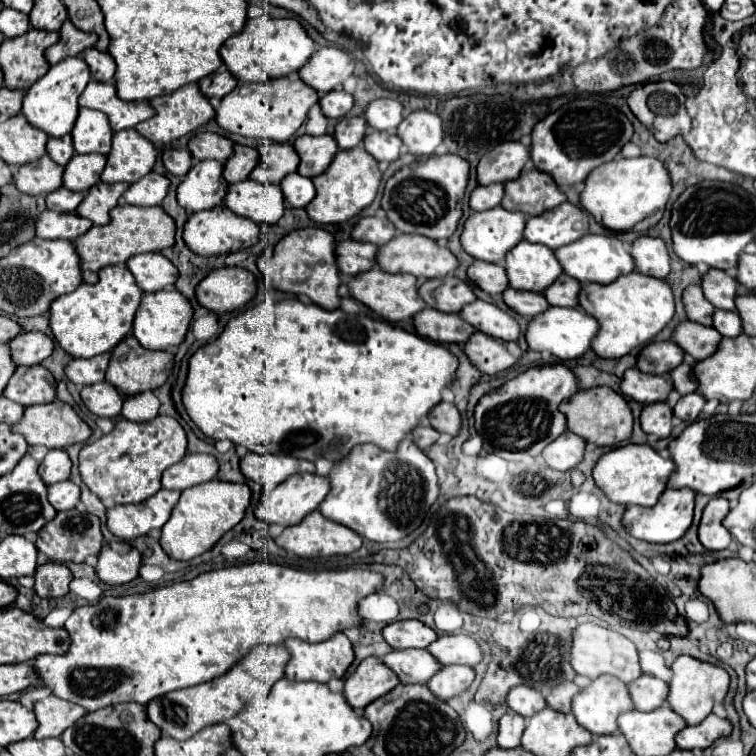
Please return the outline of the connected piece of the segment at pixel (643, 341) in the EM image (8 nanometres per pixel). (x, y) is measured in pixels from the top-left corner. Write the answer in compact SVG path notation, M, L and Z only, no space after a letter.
M637 271L621 275L609 285L585 285L579 293L579 303L589 315L601 321L593 349L605 359L619 359L629 351L647 345L675 315L675 299L669 283L665 279L649 277Z

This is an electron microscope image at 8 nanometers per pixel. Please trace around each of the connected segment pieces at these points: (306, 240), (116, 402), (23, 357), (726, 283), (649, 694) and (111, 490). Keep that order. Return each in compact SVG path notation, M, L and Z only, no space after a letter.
M307 227L307 229L297 229L289 235L285 235L277 245L275 245L275 255L273 255L273 287L285 293L295 293L295 295L307 295L311 297L313 303L321 305L323 309L339 309L341 297L337 293L339 289L339 269L335 261L335 237L319 227Z
M107 381L83 387L81 399L89 407L91 413L95 413L99 417L109 417L109 419L117 417L121 413L121 405L123 405L123 395Z
M21 333L9 341L15 365L39 365L53 353L53 341L45 333Z
M709 269L707 275L703 275L701 287L705 297L717 307L725 311L737 311L735 297L737 297L737 279L727 275L721 269Z
M641 675L637 681L629 683L627 689L629 689L629 697L637 711L653 711L661 707L669 691L665 681L651 677L651 675Z
M155 417L147 423L121 419L109 435L89 443L79 453L79 471L87 487L105 503L139 503L161 489L161 475L187 453L185 429L173 417Z

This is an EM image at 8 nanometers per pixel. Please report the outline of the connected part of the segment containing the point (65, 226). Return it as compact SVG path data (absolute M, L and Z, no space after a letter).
M43 211L37 219L37 237L41 239L67 239L75 241L91 229L91 221L77 213Z

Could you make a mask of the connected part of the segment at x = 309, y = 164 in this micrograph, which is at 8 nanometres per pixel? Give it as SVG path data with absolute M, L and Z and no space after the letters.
M301 135L295 139L295 149L301 157L299 173L309 179L325 173L329 163L333 161L335 153L339 151L339 147L331 135L319 135L319 137Z

